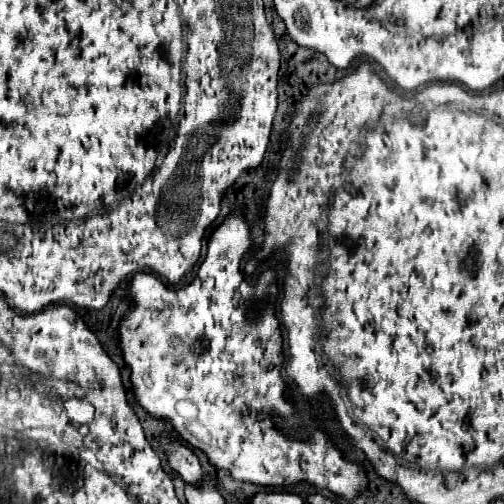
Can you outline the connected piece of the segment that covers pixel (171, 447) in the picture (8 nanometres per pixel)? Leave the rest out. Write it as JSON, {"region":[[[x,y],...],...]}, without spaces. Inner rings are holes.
{"region":[[[161,438],[161,448],[167,452],[171,468],[175,472],[179,472],[187,484],[191,484],[195,488],[201,486],[201,482],[203,482],[203,468],[199,464],[197,456],[189,448],[185,448],[181,444],[175,444],[175,442],[169,442],[165,438]]]}

